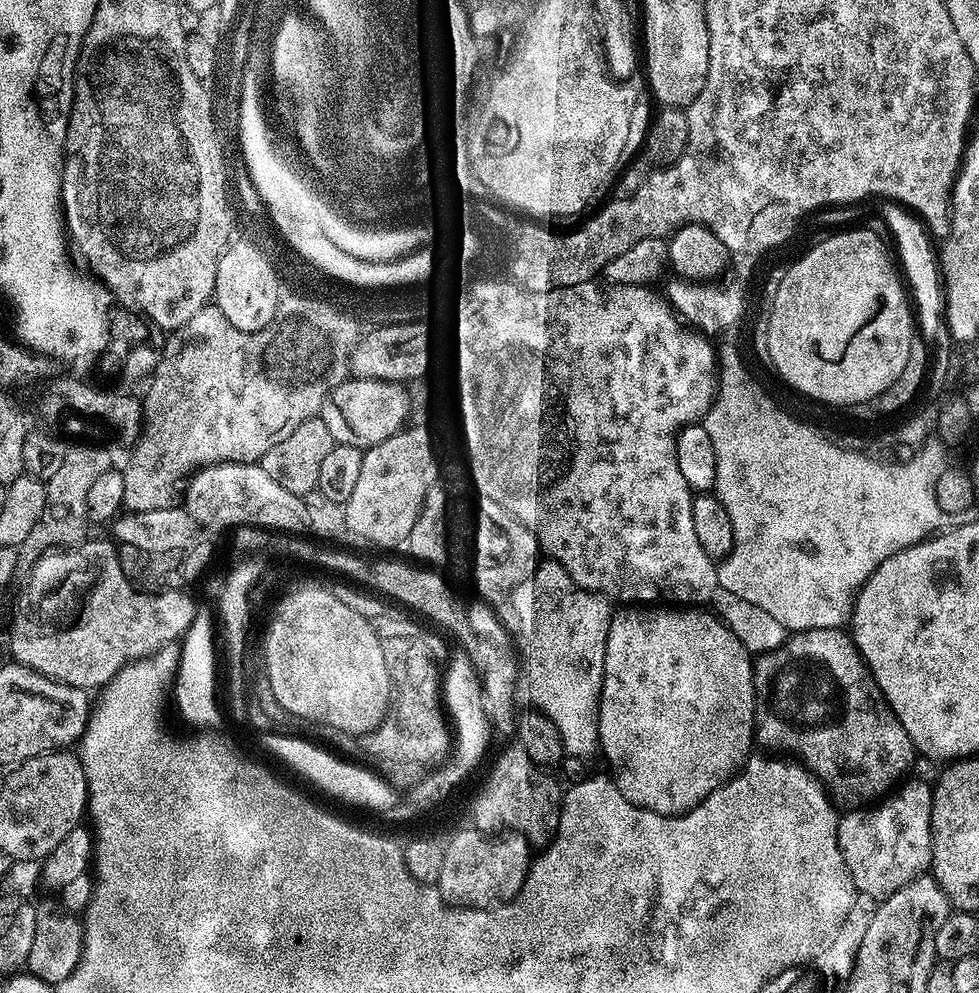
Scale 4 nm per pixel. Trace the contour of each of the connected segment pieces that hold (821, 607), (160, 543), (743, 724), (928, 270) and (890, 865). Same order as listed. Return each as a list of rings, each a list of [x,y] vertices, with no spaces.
[[[726,345],[719,353],[718,372],[716,401],[713,402],[712,409],[704,417],[702,423],[710,434],[710,438],[714,438],[714,454],[718,454],[718,478],[715,491],[734,522],[735,545],[732,548],[732,553],[727,559],[719,561],[718,564],[721,589],[732,592],[740,598],[746,598],[746,602],[754,602],[754,606],[759,606],[762,610],[766,610],[766,614],[771,614],[777,622],[782,622],[782,626],[789,633],[822,630],[823,628],[844,628],[852,619],[852,607],[856,604],[856,596],[860,592],[860,587],[868,581],[870,574],[874,574],[874,570],[878,570],[878,566],[882,566],[882,562],[886,562],[886,558],[890,558],[910,546],[920,544],[933,534],[939,533],[949,523],[950,517],[944,513],[942,506],[938,506],[938,498],[934,498],[934,490],[924,492],[924,488],[922,488],[918,492],[918,490],[838,489],[838,482],[832,482],[830,472],[826,472],[824,468],[816,468],[816,464],[812,464],[812,458],[816,458],[816,444],[820,444],[820,440],[816,440],[816,429],[803,419],[800,421],[795,420],[792,416],[787,416],[756,385],[755,378],[748,373],[748,368],[744,365],[743,358],[736,353],[734,345]]]
[[[169,506],[145,512],[125,511],[111,521],[111,539],[125,544],[128,548],[137,548],[140,554],[180,552],[184,548],[184,568],[190,575],[196,576],[212,560],[212,544],[203,536],[195,520],[180,506]]]
[[[636,606],[633,612],[625,616],[617,615],[609,625],[608,646],[604,659],[604,681],[600,695],[600,746],[602,756],[608,759],[612,767],[618,790],[626,794],[634,806],[657,812],[663,816],[681,816],[691,808],[701,804],[710,793],[741,771],[745,760],[754,748],[756,730],[756,674],[754,660],[748,651],[738,642],[736,635],[719,615],[696,606]]]
[[[888,206],[884,212],[884,220],[890,231],[896,235],[896,248],[900,251],[899,263],[902,265],[903,275],[906,277],[907,287],[914,297],[914,312],[918,317],[919,331],[925,337],[943,333],[946,328],[944,319],[944,293],[942,291],[942,277],[938,267],[938,256],[932,252],[932,244],[925,225],[911,211],[900,206]]]
[[[912,778],[901,783],[887,798],[841,815],[838,846],[861,895],[881,900],[929,871],[933,856],[932,790],[933,785]]]

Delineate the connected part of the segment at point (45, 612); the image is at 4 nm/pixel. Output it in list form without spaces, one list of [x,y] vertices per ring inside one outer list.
[[[85,539],[83,542],[77,543],[75,546],[69,546],[63,550],[45,552],[44,555],[36,560],[35,564],[27,569],[28,581],[21,586],[20,593],[16,596],[16,605],[12,608],[12,629],[8,632],[8,648],[12,651],[11,659],[15,663],[25,664],[25,666],[33,668],[43,676],[50,677],[51,680],[57,680],[75,688],[98,690],[113,680],[118,674],[118,670],[122,670],[124,665],[131,664],[134,660],[140,660],[143,656],[148,656],[152,652],[157,652],[164,644],[179,641],[192,621],[194,621],[198,604],[192,601],[186,593],[172,592],[172,590],[165,590],[160,596],[131,596],[128,593],[130,581],[124,577],[124,568],[120,565],[119,558],[114,553],[108,552],[109,541],[107,539],[105,539],[106,541],[87,540]]]

